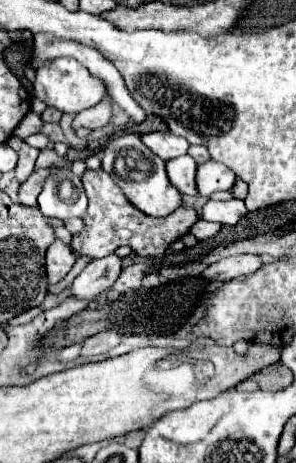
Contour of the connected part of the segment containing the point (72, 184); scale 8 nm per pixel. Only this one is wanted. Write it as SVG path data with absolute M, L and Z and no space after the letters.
M56 168L38 196L38 208L46 218L58 218L62 222L70 218L84 218L86 194L78 176L70 168Z

